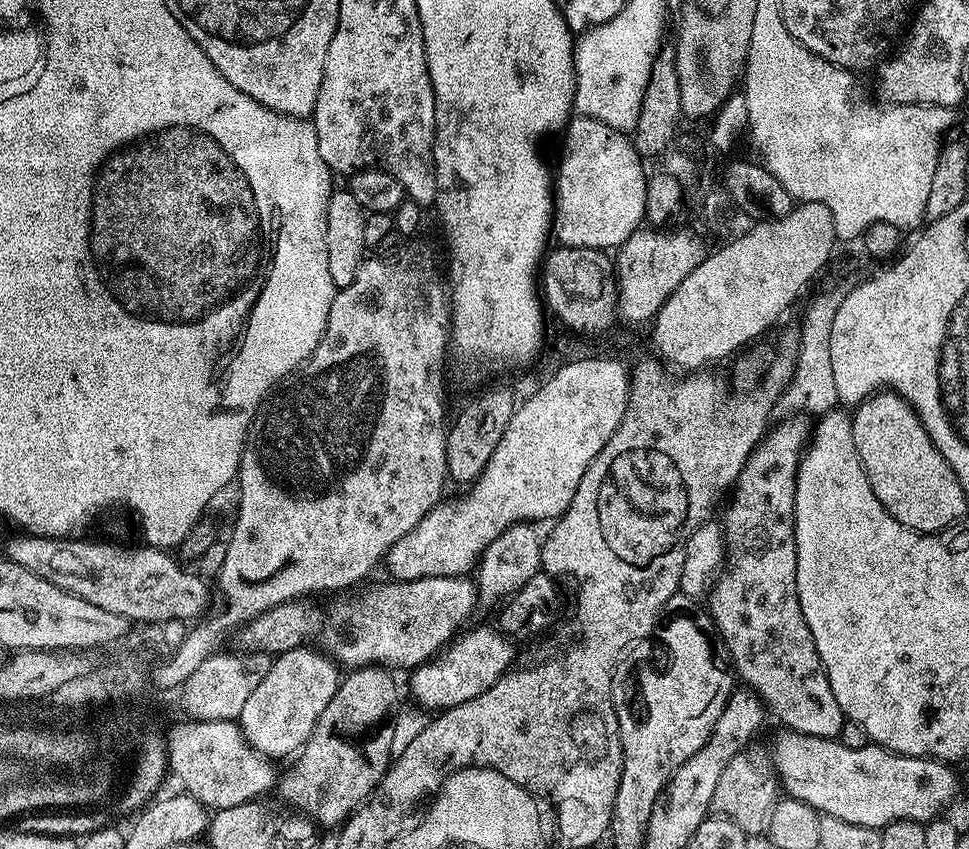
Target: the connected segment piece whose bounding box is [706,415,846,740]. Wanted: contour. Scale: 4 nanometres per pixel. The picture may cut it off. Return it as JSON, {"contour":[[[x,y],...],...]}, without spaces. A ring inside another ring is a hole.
{"contour":[[[803,415],[781,419],[779,421],[780,425],[777,428],[775,425],[765,435],[764,439],[756,445],[755,450],[753,450],[746,462],[746,466],[742,466],[740,477],[736,479],[736,483],[730,493],[730,499],[727,501],[727,504],[729,504],[728,509],[724,512],[724,520],[722,519],[722,531],[728,559],[726,571],[715,581],[714,587],[707,597],[707,600],[709,600],[708,604],[706,603],[706,608],[711,615],[712,623],[719,639],[721,636],[724,639],[725,646],[728,647],[729,653],[727,652],[727,655],[730,657],[730,664],[734,669],[735,675],[737,677],[740,675],[748,683],[745,685],[764,701],[765,709],[771,715],[773,712],[785,724],[785,729],[801,732],[803,736],[821,736],[824,740],[831,740],[839,737],[842,726],[846,723],[846,717],[842,706],[838,706],[838,698],[834,698],[834,690],[830,690],[830,682],[828,681],[828,676],[824,673],[818,650],[814,646],[814,638],[810,634],[810,626],[806,626],[806,618],[802,614],[802,606],[798,602],[798,586],[796,585],[796,511],[794,510],[794,498],[796,497],[796,470],[800,465],[801,455],[805,451],[806,441],[810,436],[810,424],[807,424],[807,422],[809,423]]]}

